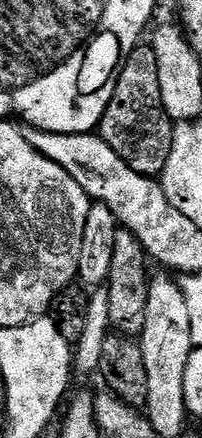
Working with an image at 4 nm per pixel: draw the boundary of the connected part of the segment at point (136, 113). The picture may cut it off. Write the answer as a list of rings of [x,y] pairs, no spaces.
[[[141,41],[120,64],[114,97],[110,97],[110,105],[106,105],[98,134],[122,161],[126,161],[126,165],[130,165],[130,169],[134,169],[134,173],[160,177],[166,169],[166,161],[170,161],[173,130],[174,120],[166,113],[166,105],[162,105],[158,57],[154,57],[151,45]]]

